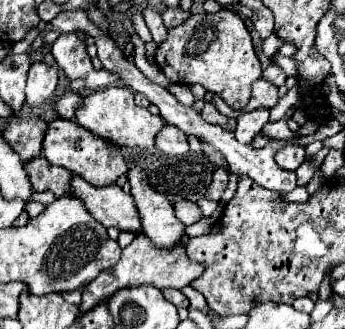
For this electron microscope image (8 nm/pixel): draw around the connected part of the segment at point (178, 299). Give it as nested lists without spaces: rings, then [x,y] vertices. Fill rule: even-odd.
[[[164,289],[162,291],[164,293],[164,297],[170,301],[170,303],[174,303],[176,307],[188,307],[190,303],[188,303],[188,299],[182,295],[182,291],[178,291],[178,289]]]

